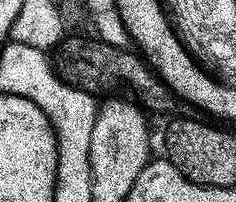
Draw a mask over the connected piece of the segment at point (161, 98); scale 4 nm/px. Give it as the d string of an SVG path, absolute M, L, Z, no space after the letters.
M68 37L53 54L55 72L64 82L98 95L100 93L99 85L102 82L109 82L113 78L117 78L121 82L128 82L139 93L137 98L142 109L152 115L155 113L181 118L202 119L202 111L196 108L195 105L190 105L183 99L178 98L138 53L132 52L130 49L115 49L98 40L90 42L87 38L70 38Z

